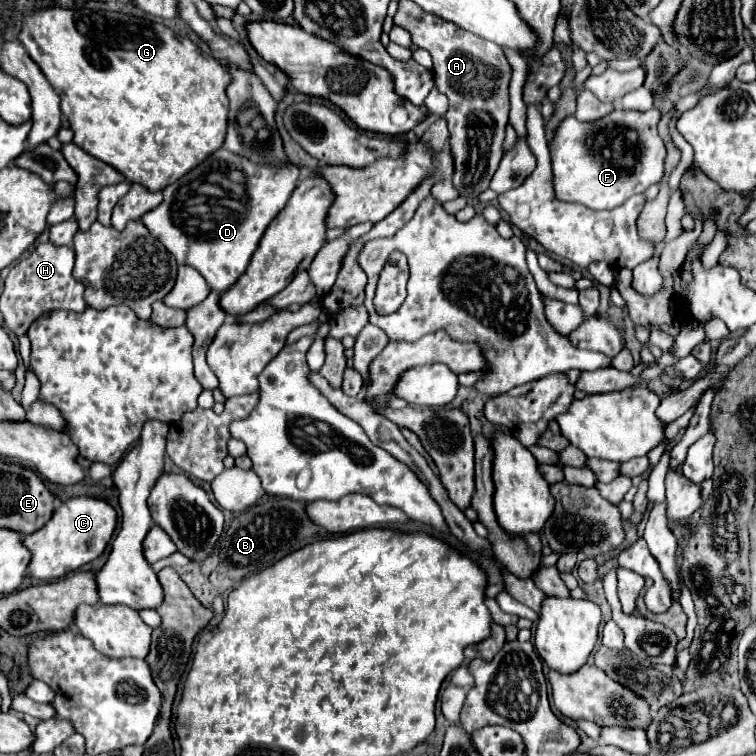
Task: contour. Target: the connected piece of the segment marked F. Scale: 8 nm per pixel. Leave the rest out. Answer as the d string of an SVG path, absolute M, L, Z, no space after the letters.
M616 109L594 123L580 123L576 117L564 119L550 149L556 197L602 211L614 209L658 183L666 163L666 145L656 129L660 117L658 109L644 113Z

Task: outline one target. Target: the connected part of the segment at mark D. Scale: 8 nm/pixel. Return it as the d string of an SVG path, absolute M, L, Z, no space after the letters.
M218 149L180 181L168 185L162 191L164 201L148 211L142 221L174 255L178 265L194 267L210 289L222 293L246 271L260 237L286 205L298 177L300 169L296 165L266 169L236 153Z

